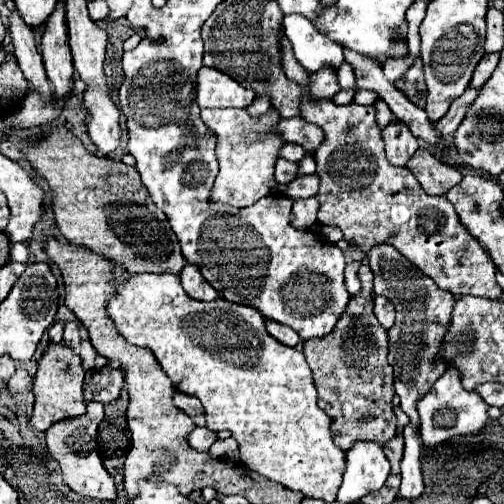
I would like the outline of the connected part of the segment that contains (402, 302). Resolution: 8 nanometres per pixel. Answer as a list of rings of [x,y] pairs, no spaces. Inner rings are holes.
[[[380,244],[372,246],[366,254],[368,266],[374,272],[374,294],[382,294],[390,298],[396,306],[396,322],[388,330],[390,338],[390,350],[388,350],[388,362],[394,368],[394,390],[400,396],[400,408],[408,414],[410,422],[404,426],[404,458],[402,458],[402,484],[400,484],[400,496],[402,498],[418,498],[424,490],[422,484],[422,472],[420,472],[420,418],[416,404],[418,400],[432,388],[432,384],[444,374],[444,366],[432,366],[430,360],[438,354],[440,342],[444,338],[446,326],[450,322],[450,312],[454,304],[454,296],[446,290],[440,290],[432,278],[422,274],[414,264],[410,264],[404,256],[398,254],[394,246]]]

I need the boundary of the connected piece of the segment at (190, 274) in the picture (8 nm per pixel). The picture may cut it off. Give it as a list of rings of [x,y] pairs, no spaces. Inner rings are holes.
[[[186,264],[184,270],[180,272],[180,280],[182,280],[182,286],[188,292],[188,296],[194,298],[194,300],[210,302],[210,300],[218,298],[218,292],[204,280],[204,276],[198,270],[198,266]]]

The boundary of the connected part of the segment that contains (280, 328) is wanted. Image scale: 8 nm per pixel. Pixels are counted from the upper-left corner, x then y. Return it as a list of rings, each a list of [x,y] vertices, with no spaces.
[[[266,320],[266,330],[268,330],[270,336],[274,336],[278,342],[282,342],[282,344],[286,344],[286,346],[296,346],[296,344],[300,342],[300,336],[298,336],[292,328],[288,328],[288,326],[284,326],[284,324]]]

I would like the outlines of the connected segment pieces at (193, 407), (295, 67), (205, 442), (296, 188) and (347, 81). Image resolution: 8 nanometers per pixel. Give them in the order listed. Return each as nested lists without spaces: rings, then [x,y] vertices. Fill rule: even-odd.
[[[176,390],[174,392],[174,404],[180,410],[184,410],[194,420],[196,426],[204,426],[204,408],[202,408],[202,404],[200,404],[200,400],[196,396],[188,396],[188,394]]]
[[[284,38],[284,42],[282,42],[282,66],[284,66],[284,74],[288,76],[288,78],[292,78],[294,82],[298,82],[298,84],[306,84],[308,82],[308,72],[296,62],[296,58],[294,58],[294,54],[292,54],[292,46],[290,46],[290,42]]]
[[[206,426],[204,428],[194,428],[190,434],[188,434],[188,442],[192,448],[196,450],[208,450],[210,444],[216,442],[216,432],[214,430],[208,430]]]
[[[316,174],[300,176],[300,178],[296,178],[290,184],[286,196],[290,196],[292,200],[296,200],[296,198],[310,198],[310,196],[314,196],[318,192],[318,184],[320,184],[320,178]]]
[[[342,62],[342,66],[338,68],[338,84],[348,90],[348,88],[356,88],[354,86],[354,70],[350,68],[348,62]]]

